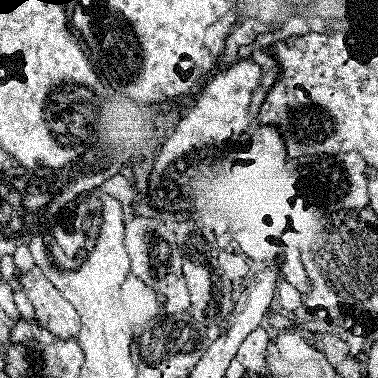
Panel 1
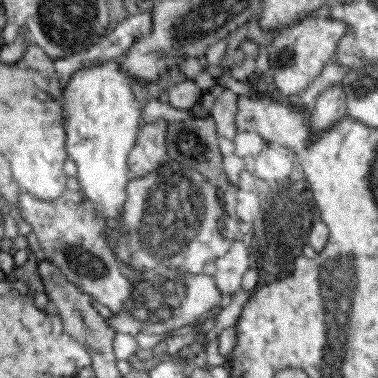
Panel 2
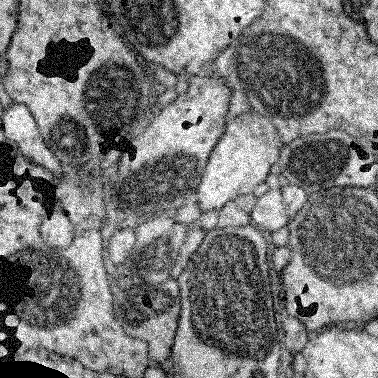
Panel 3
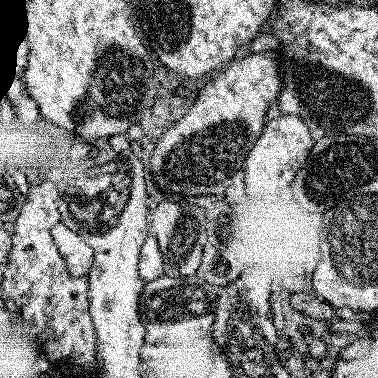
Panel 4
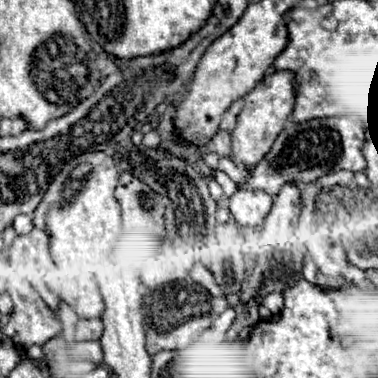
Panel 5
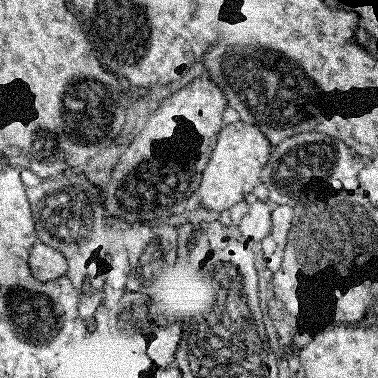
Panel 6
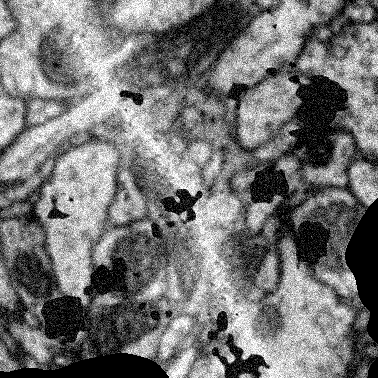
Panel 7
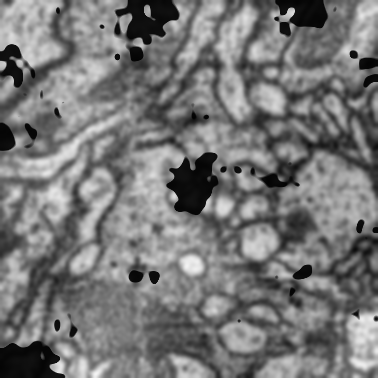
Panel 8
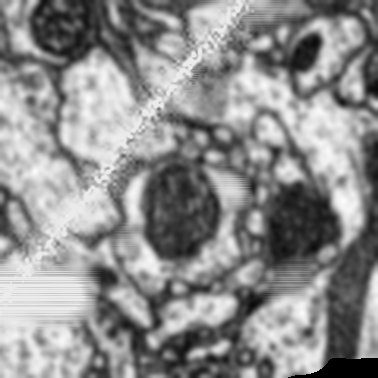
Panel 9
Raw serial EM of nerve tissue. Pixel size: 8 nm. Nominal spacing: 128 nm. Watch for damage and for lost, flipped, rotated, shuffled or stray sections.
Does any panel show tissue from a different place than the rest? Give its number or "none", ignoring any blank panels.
8

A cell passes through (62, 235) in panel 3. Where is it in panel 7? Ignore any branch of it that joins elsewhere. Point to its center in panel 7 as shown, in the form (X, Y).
(31, 270)

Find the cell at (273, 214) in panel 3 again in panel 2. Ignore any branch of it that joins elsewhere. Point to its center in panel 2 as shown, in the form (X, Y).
(271, 166)

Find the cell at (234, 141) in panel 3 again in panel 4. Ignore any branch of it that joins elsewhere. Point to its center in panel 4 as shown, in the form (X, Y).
(272, 165)

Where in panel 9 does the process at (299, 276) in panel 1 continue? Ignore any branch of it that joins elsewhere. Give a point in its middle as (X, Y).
(328, 252)

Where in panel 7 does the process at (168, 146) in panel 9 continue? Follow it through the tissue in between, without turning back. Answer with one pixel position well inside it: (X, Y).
(129, 207)

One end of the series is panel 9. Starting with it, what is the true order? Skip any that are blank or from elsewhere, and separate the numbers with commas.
9, 2, 7, 5, 1, 4, 6, 3

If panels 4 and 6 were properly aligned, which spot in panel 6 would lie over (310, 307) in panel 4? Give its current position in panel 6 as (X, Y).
(289, 305)

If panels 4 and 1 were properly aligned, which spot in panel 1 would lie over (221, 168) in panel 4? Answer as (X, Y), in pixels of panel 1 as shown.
(189, 204)

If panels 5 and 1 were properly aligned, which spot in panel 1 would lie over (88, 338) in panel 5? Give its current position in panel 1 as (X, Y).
(75, 371)

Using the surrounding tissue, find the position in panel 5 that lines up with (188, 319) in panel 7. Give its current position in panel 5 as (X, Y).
(233, 298)

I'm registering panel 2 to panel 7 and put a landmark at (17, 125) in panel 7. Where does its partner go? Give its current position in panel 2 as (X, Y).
(32, 105)

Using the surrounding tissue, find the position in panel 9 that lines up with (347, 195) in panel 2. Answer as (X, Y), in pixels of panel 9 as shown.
(355, 206)

